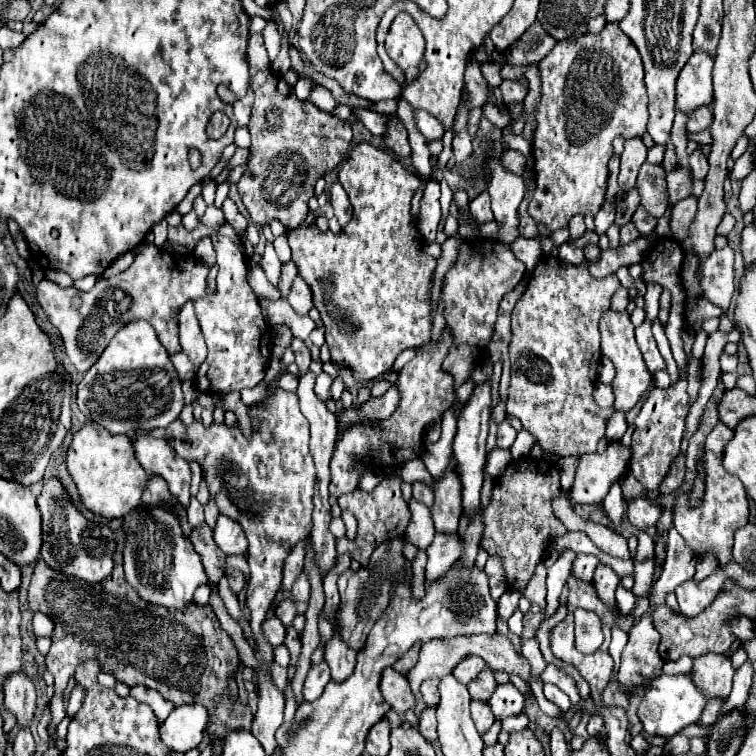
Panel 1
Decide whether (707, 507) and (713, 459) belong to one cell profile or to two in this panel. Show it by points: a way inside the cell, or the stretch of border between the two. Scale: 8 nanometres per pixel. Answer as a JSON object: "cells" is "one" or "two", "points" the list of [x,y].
{"cells":"one","points":[[711,484]]}

